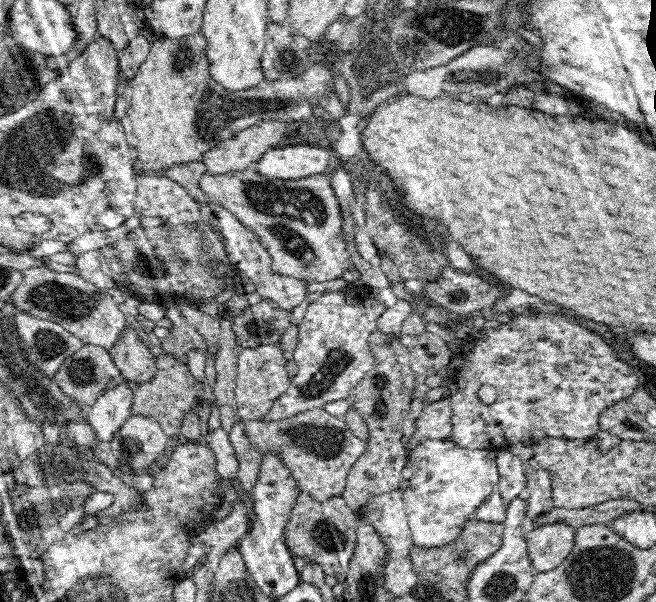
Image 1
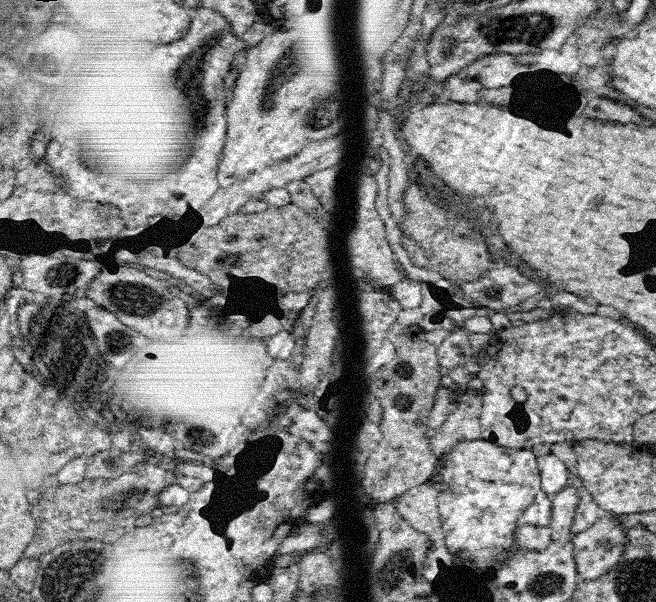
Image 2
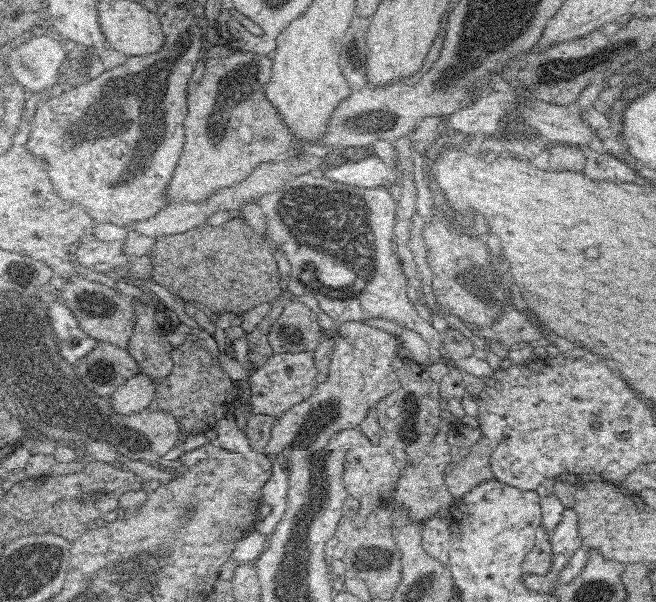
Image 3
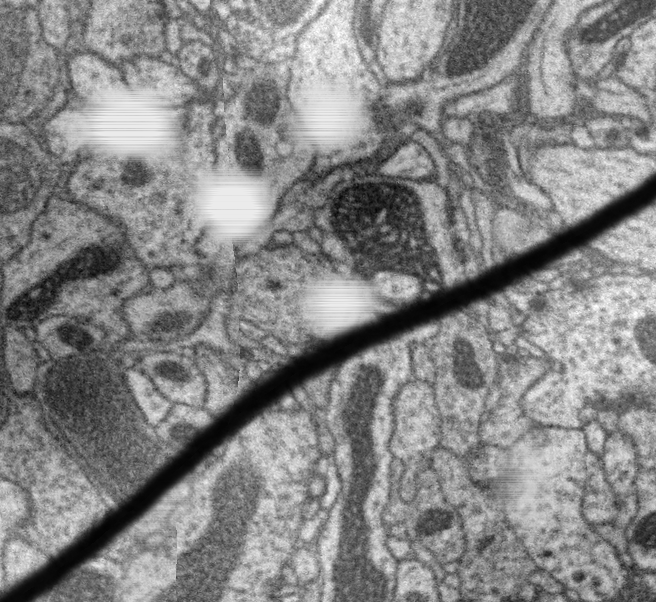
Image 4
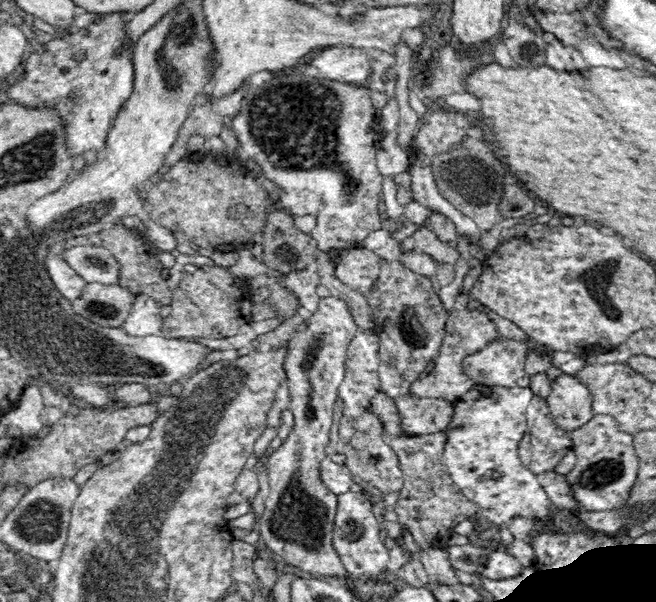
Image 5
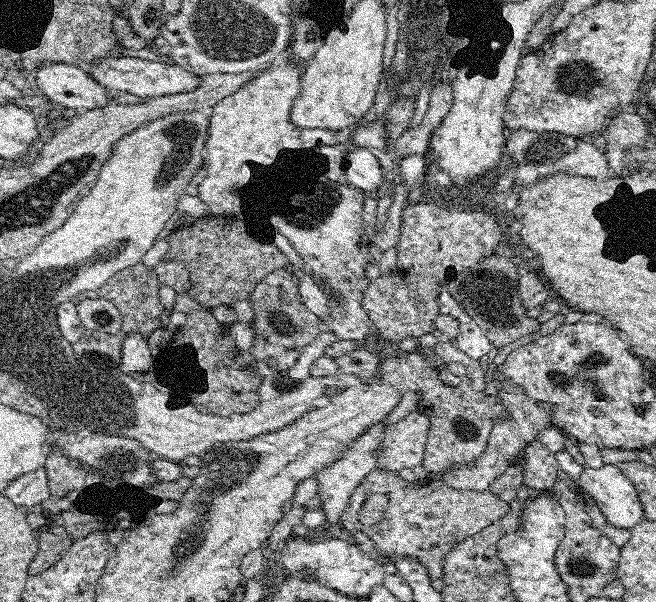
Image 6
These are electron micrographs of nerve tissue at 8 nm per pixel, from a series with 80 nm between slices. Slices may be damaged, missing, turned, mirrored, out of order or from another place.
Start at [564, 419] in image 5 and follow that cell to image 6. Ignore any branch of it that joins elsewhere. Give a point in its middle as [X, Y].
[616, 495]

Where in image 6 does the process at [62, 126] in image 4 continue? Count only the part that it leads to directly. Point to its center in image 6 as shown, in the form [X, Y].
[10, 131]

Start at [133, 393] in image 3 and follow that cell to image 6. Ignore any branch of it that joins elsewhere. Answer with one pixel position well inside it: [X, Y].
[136, 355]

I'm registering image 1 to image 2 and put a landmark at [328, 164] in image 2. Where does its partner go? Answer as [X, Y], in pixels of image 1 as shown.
[228, 174]

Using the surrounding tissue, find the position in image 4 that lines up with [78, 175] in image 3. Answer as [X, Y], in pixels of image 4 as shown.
[117, 230]

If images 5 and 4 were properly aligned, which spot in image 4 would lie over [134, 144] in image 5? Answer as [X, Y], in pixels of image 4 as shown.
[218, 252]

